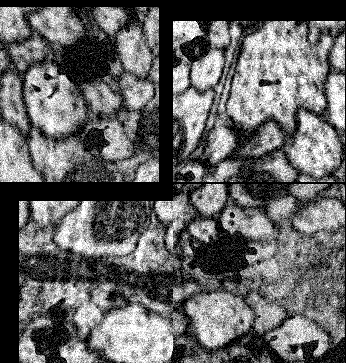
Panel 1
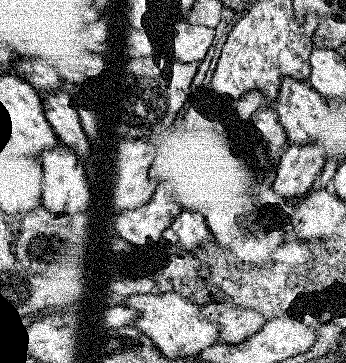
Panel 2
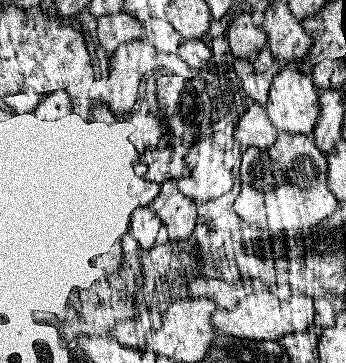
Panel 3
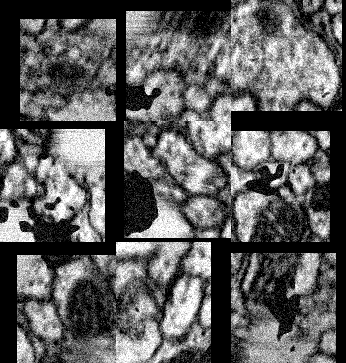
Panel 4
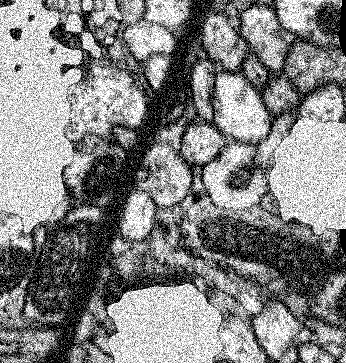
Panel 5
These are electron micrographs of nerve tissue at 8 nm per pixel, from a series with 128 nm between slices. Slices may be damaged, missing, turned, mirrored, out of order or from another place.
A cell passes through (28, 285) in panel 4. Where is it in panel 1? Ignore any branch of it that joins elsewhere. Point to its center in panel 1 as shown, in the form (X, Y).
(315, 151)

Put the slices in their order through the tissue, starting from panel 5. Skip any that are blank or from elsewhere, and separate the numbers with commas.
5, 4, 3, 2, 1

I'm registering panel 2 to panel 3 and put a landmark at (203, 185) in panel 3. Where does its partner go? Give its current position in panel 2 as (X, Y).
(124, 195)

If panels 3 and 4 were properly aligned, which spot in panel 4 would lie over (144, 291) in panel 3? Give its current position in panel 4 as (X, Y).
(30, 62)

